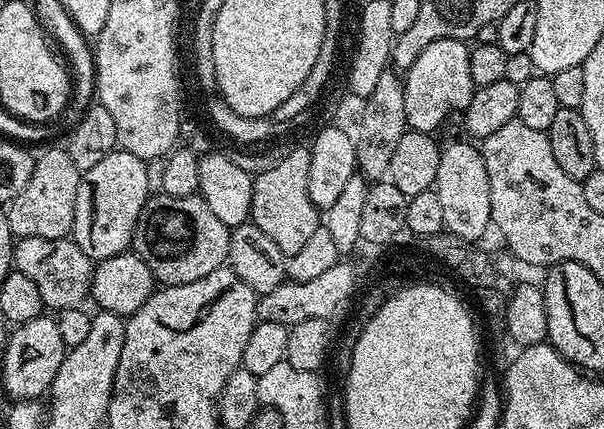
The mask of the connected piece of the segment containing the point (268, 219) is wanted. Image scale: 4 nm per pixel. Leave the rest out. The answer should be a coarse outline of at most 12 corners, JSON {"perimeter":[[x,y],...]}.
{"perimeter":[[310,146],[253,179],[250,222],[288,257],[321,225]]}

